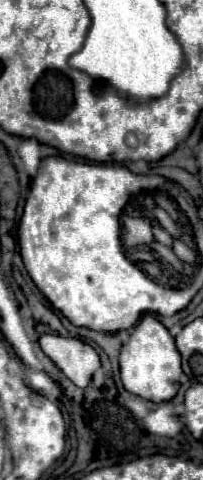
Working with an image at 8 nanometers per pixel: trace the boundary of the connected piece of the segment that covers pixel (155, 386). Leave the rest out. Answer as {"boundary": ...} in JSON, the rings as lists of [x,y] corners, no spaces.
{"boundary":[[[151,314],[143,316],[139,320],[139,324],[133,328],[129,340],[121,346],[119,366],[121,366],[121,382],[123,382],[125,390],[129,390],[131,394],[141,396],[145,400],[157,402],[157,404],[167,402],[177,394],[179,378],[183,374],[181,354],[175,348],[173,336]]]}

